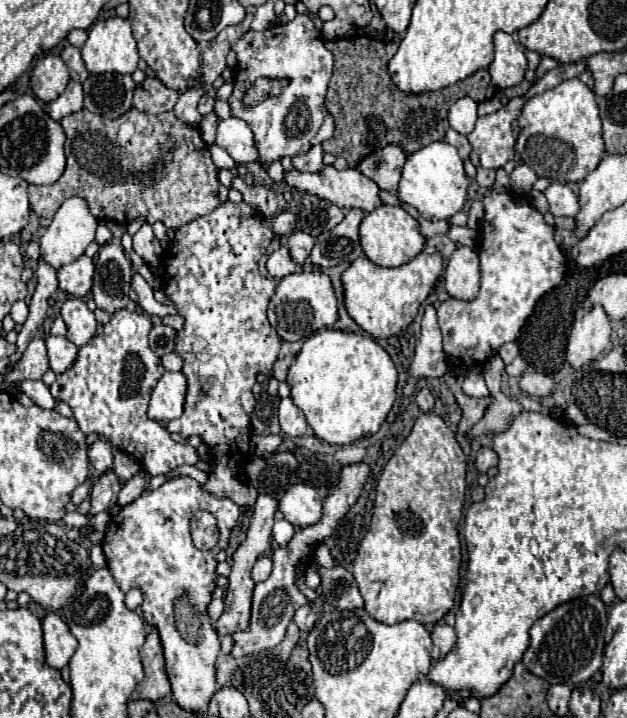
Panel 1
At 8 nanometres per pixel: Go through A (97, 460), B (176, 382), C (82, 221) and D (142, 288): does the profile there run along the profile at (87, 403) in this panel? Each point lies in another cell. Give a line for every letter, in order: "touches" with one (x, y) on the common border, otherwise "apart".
A: touches (108, 440)
B: touches (149, 402)
C: apart
D: touches (146, 313)

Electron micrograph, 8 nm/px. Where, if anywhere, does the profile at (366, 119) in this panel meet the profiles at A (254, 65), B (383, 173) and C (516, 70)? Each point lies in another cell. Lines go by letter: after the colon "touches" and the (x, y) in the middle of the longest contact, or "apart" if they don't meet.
A: touches (326, 93)
B: touches (382, 147)
C: touches (490, 79)

